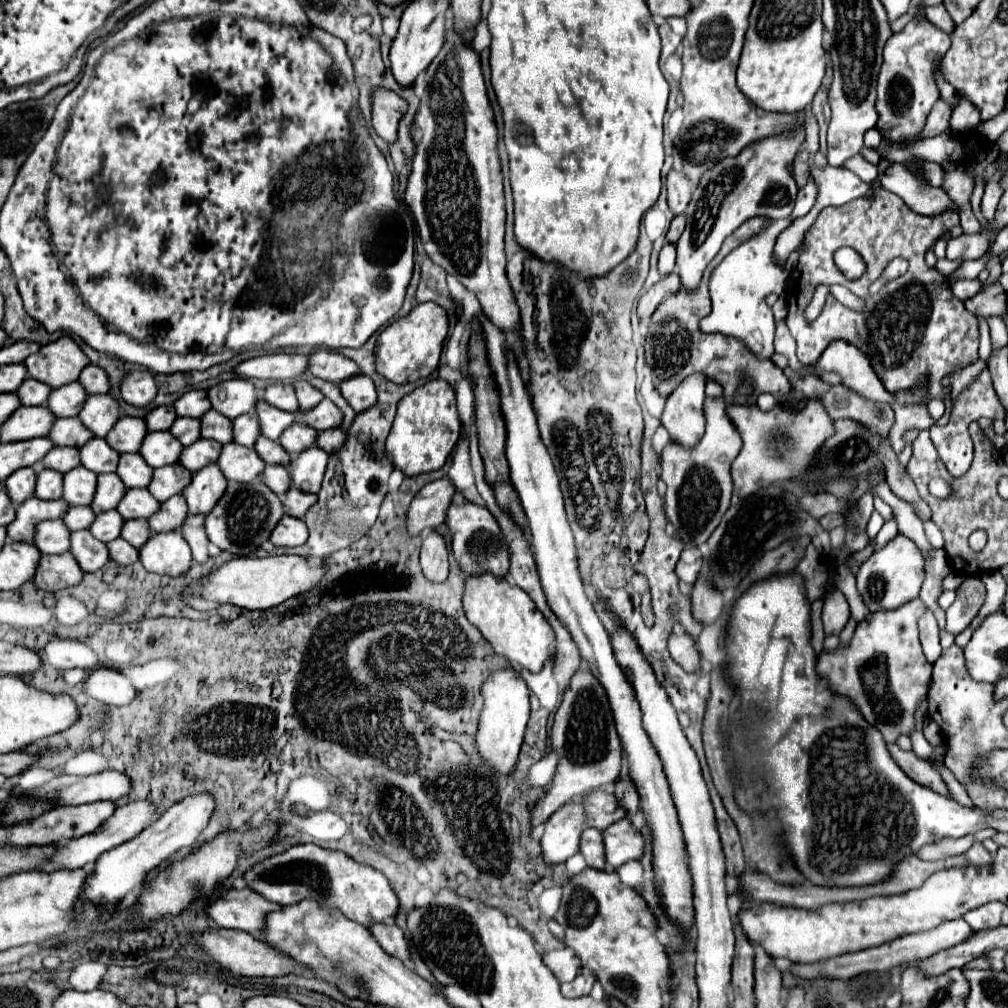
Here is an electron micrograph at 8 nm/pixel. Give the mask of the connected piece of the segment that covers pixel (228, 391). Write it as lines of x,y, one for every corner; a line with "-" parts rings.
229,379
217,383
207,391
207,397
211,407
229,419
251,413
253,403
257,401
255,387
247,379

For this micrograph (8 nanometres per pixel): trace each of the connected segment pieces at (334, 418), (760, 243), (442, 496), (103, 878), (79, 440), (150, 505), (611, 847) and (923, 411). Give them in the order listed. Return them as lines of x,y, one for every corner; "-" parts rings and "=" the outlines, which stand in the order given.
323,399
317,407
313,409
307,409
307,411
297,411
295,413
295,421
301,423
301,425
309,425
317,431
325,431
325,429
333,429
333,427
339,427
341,425
341,411
329,401
329,399
=
779,219
779,221
769,221
761,233
753,235
749,241
741,243
737,249
733,249
719,267
715,267
711,281
709,281
709,291
711,291
711,301
713,301
713,311
701,319
699,327
703,333
723,333
723,335
733,335
737,339
743,339
751,351
757,355
769,359
773,355
773,335
775,335
775,319
771,313
771,307
767,305
767,295
775,293
781,295
785,291
787,283
787,271
779,269
771,261
773,245
777,235
789,227
789,219
=
437,479
425,485
415,495
407,511
405,529
409,537
419,535
423,529
437,529
445,521
445,511
451,503
453,493
455,493
455,487
447,479
=
211,793
187,795
179,803
171,805
145,831
141,831
141,835
137,835
135,839
111,849
111,851
105,851
97,859
95,873
85,881
85,899
93,901
95,905
103,905
103,907
117,905
117,901
123,899
135,887
139,887
145,881
147,873
153,871
161,861
165,861
167,857
171,857
175,851
179,851
183,847
191,847
195,843
197,835
207,827
209,819
213,815
213,809
215,809
215,797
=
77,417
55,419
47,437
53,441
53,445
69,445
69,447
81,447
85,445
85,441
93,439
93,435
81,425
81,421
77,421
=
127,489
125,497
119,501
117,511
123,519
147,519
159,509
159,501
155,501
153,495
149,495
147,489
=
621,819
609,825
609,829
603,831
603,841
605,841
607,872
614,871
625,861
641,859
645,847
643,833
635,829
629,819
=
925,403
921,405
893,405
895,411
895,425
890,430
889,439
891,446
896,453
900,453
903,449
902,435
905,429
929,429
931,425
937,423
937,419
933,419
925,407

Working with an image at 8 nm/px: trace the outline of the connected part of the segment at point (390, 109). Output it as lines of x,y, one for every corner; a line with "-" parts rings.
375,87
371,91
371,125
387,143
397,139
397,121
407,109
407,103
393,91

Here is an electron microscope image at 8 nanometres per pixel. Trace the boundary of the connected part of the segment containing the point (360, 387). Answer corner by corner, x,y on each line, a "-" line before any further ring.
353,375
345,381
341,381
339,389
341,389
341,395
347,399
347,403
351,403
355,413
365,411
365,407
371,407
377,401
375,385
365,375

